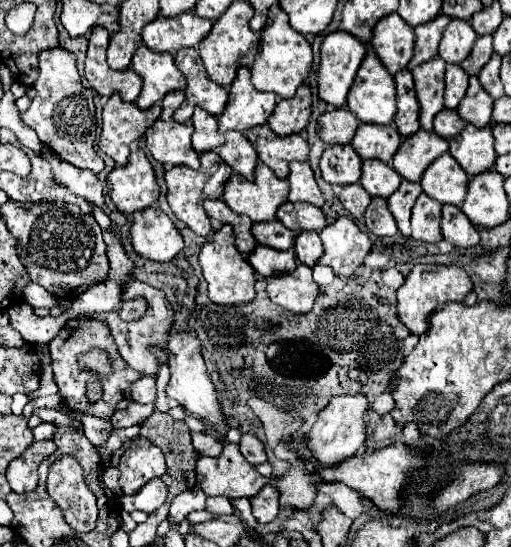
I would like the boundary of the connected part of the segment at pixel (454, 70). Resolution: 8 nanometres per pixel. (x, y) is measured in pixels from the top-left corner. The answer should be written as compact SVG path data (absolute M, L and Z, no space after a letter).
M458 64L446 66L446 92L444 92L444 104L448 110L456 110L460 100L464 98L468 88L468 76L462 72Z

